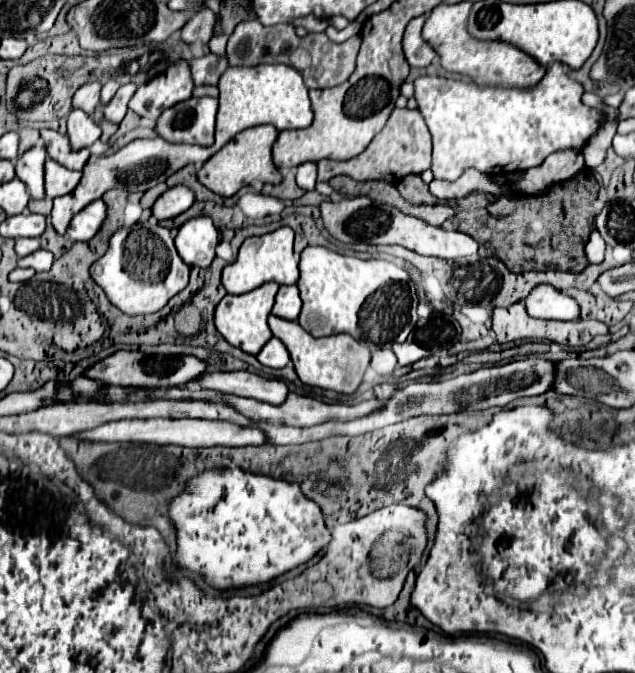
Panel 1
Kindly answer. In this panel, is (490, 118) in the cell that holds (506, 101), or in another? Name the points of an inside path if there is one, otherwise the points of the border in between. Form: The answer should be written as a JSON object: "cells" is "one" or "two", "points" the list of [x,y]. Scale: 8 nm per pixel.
{"cells":"one","points":[[505,116]]}

